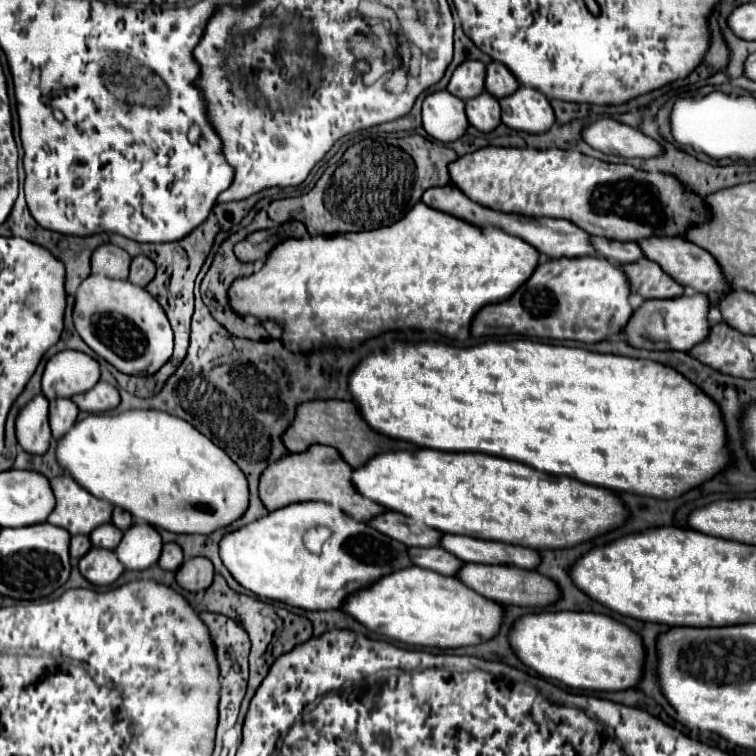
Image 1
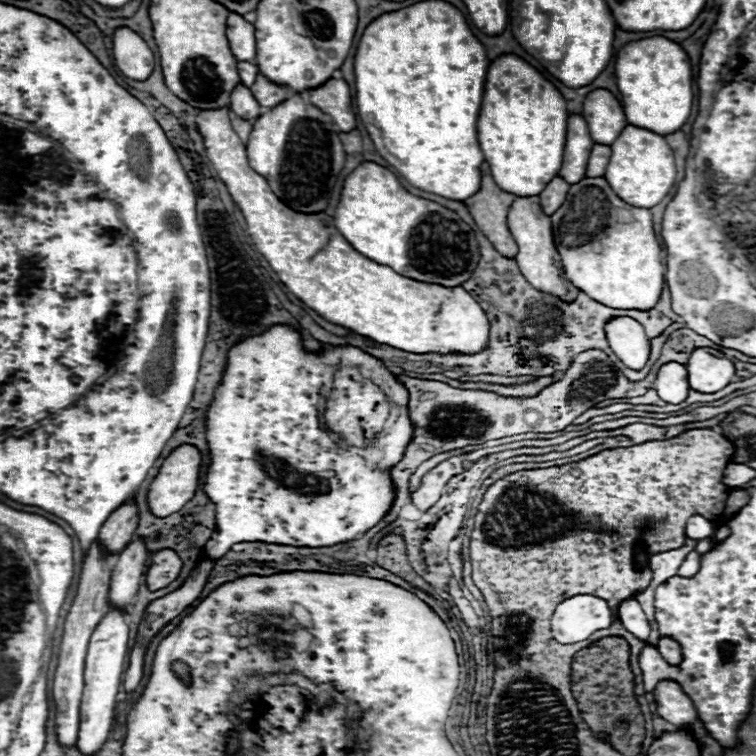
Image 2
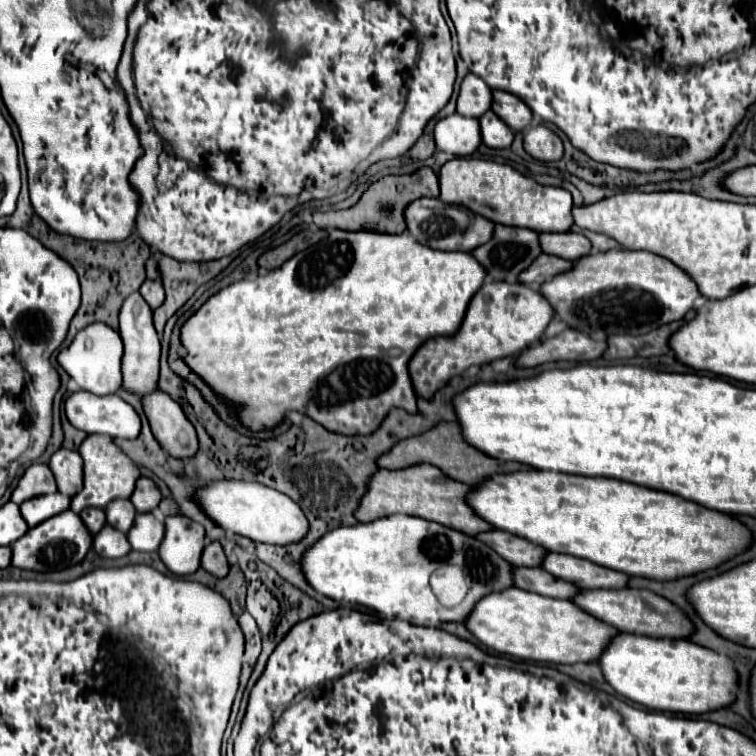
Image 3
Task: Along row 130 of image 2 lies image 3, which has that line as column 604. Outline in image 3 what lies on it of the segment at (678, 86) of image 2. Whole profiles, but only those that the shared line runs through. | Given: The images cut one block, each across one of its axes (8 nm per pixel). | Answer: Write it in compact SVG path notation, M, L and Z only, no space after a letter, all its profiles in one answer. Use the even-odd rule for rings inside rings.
M618 634L604 650L600 666L618 694L650 710L704 714L730 706L738 696L738 672L732 660L690 640Z

